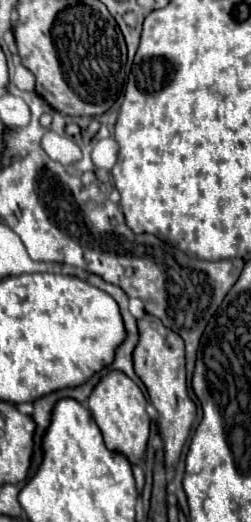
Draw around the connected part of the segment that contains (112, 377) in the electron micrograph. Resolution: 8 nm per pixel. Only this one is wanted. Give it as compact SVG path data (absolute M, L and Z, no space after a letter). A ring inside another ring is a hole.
M111 370L93 388L87 400L87 406L103 432L107 448L115 452L123 452L131 464L141 464L145 458L145 446L149 438L149 416L145 412L147 400L141 388L131 378L127 378L123 372Z

